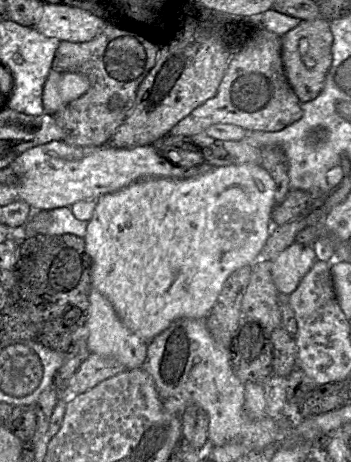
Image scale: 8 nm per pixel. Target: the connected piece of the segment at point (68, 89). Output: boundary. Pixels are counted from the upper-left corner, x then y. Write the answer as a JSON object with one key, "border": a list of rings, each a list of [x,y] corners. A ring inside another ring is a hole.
{"border":[[[50,70],[42,93],[44,113],[54,115],[70,102],[84,95],[89,87],[90,81],[83,74]]]}

